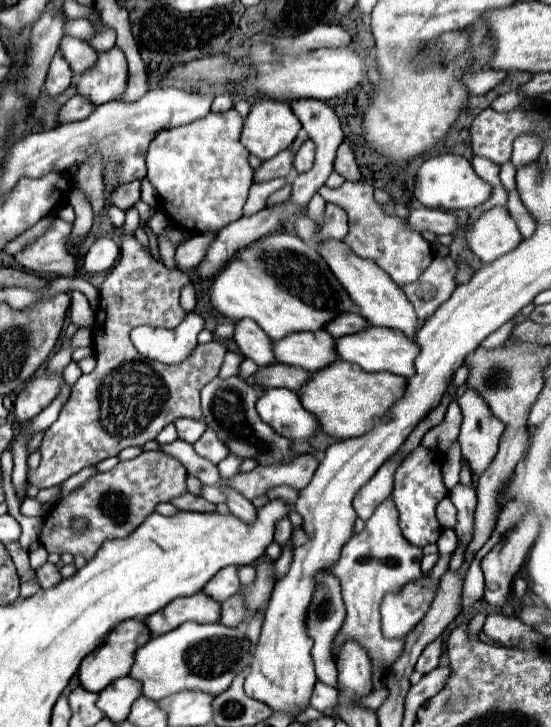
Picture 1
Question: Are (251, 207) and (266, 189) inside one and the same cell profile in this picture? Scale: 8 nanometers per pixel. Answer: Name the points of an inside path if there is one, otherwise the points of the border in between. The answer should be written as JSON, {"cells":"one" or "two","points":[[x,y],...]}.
{"cells":"one","points":[[255,195]]}

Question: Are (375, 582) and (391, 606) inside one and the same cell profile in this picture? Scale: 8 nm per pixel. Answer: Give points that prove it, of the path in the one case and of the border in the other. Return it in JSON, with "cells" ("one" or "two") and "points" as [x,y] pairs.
{"cells":"two","points":[[395,591],[394,593],[387,594],[383,598],[383,601],[381,602],[381,630],[383,631],[383,636],[386,636],[387,638],[405,639]]}

